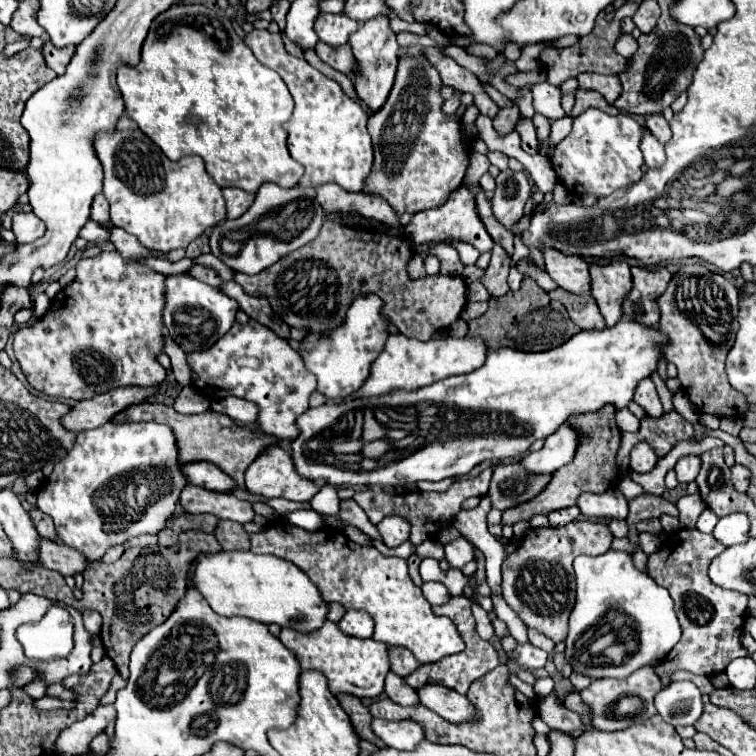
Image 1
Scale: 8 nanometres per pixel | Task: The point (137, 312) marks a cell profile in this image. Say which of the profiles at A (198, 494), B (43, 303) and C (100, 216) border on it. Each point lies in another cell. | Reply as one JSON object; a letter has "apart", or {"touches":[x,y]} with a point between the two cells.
{"A":"apart","B":{"touches":[47,311]},"C":"apart"}

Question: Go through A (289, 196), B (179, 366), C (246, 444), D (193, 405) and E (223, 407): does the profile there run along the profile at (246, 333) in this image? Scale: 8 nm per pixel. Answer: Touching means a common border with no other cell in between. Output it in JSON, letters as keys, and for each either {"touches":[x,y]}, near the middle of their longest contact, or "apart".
{"A":"apart","B":{"touches":[188,367]},"C":{"touches":[269,434]},"D":{"touches":[201,392]},"E":{"touches":[242,399]}}

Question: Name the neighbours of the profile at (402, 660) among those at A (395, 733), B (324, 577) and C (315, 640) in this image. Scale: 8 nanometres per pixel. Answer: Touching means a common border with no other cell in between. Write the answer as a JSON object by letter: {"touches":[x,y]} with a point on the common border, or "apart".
{"A":"apart","B":{"touches":[407,650]},"C":{"touches":[389,659]}}

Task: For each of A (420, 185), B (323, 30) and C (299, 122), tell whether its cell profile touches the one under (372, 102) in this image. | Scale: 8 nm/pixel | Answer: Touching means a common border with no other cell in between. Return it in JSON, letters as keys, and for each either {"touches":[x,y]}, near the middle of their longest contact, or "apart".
{"A":{"touches":[392,84]},"B":{"touches":[352,32]},"C":{"touches":[363,106]}}

